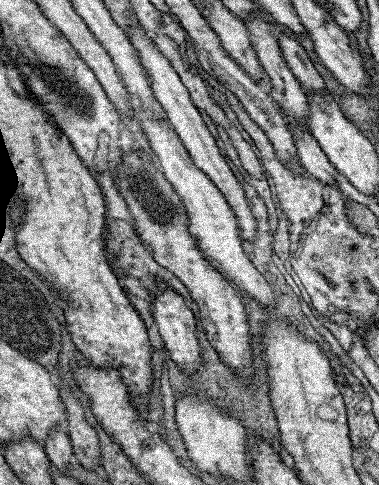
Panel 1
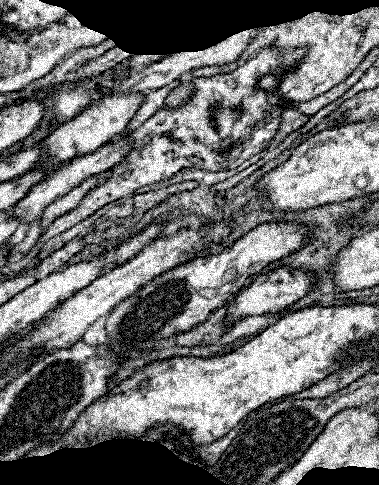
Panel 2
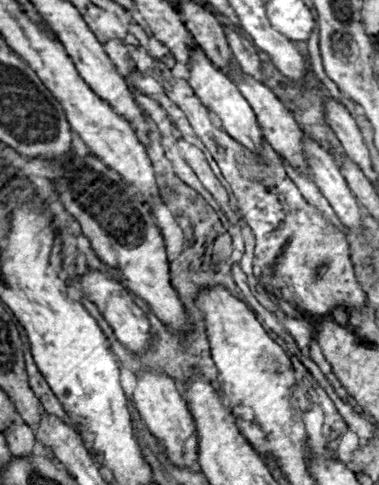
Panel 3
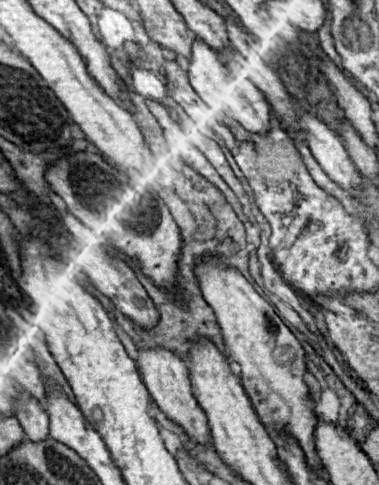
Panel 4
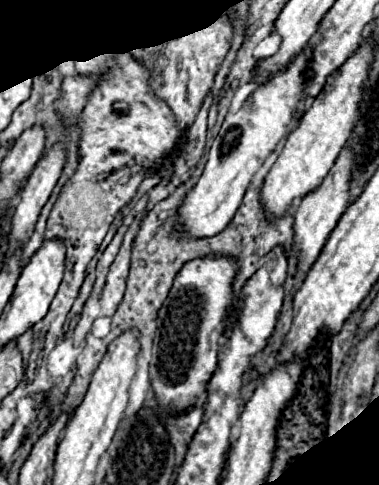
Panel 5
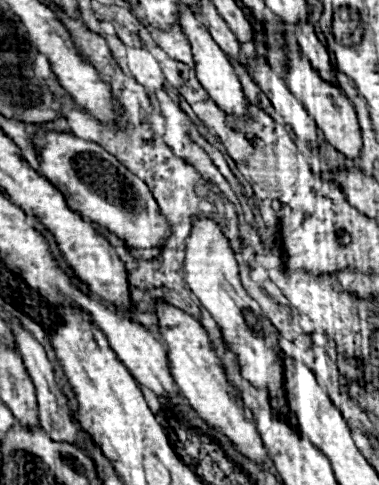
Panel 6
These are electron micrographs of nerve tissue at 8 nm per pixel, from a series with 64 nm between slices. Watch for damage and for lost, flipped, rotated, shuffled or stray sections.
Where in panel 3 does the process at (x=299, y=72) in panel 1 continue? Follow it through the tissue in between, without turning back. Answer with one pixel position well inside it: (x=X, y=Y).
(x=240, y=49)

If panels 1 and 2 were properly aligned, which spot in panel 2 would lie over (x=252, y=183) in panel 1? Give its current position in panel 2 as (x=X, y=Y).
(x=145, y=208)

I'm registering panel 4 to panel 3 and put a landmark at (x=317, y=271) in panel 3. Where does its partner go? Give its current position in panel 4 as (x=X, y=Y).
(x=332, y=263)

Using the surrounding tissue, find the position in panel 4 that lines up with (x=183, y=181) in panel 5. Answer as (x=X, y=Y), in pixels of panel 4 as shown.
(x=251, y=260)

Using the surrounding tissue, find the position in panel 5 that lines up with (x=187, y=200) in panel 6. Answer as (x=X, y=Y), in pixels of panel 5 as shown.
(x=153, y=265)

